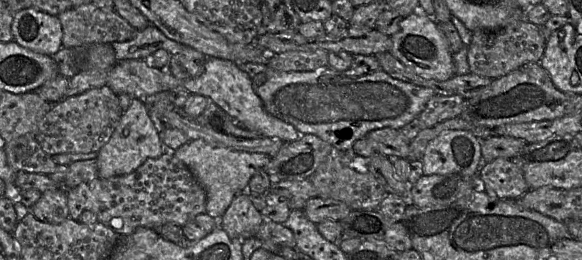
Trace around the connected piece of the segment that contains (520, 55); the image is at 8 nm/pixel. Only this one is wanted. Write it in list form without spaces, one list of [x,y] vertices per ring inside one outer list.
[[[527,19],[514,20],[496,31],[475,30],[468,47],[470,72],[493,80],[498,79],[528,63],[540,62],[545,45],[546,39],[542,29]]]

